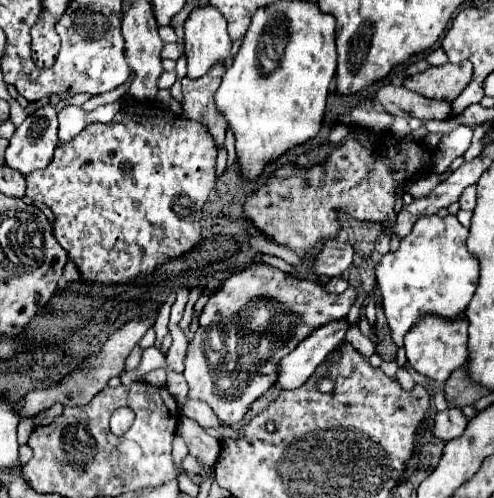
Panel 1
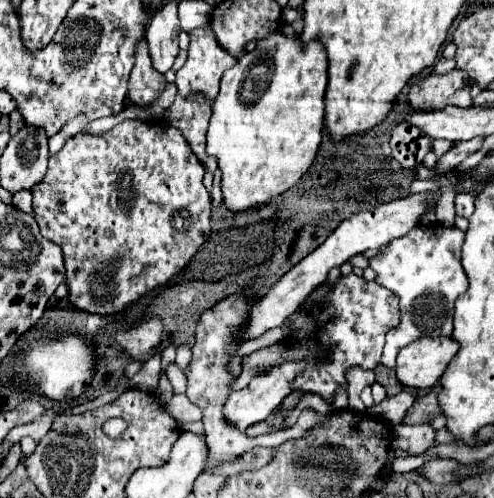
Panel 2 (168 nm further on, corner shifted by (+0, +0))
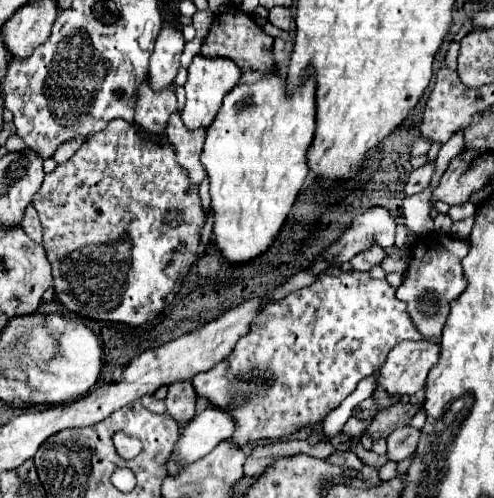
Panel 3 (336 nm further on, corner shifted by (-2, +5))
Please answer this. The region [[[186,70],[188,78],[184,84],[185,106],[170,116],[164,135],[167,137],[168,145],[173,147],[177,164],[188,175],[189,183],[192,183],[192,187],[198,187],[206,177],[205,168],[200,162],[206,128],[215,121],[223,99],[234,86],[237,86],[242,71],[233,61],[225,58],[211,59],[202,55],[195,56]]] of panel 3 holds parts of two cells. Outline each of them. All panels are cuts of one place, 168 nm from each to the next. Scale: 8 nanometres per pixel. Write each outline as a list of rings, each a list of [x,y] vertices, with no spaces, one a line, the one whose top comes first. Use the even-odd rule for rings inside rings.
[[[202,55],[195,56],[186,70],[188,72],[188,78],[184,84],[186,103],[180,110],[183,125],[187,130],[209,128],[221,109],[223,99],[234,86],[237,86],[242,71],[233,61],[225,58],[211,59]]]
[[[178,111],[170,116],[164,135],[168,145],[173,147],[177,164],[188,175],[189,183],[192,183],[192,187],[198,187],[206,177],[205,168],[200,162],[206,129],[187,130]]]

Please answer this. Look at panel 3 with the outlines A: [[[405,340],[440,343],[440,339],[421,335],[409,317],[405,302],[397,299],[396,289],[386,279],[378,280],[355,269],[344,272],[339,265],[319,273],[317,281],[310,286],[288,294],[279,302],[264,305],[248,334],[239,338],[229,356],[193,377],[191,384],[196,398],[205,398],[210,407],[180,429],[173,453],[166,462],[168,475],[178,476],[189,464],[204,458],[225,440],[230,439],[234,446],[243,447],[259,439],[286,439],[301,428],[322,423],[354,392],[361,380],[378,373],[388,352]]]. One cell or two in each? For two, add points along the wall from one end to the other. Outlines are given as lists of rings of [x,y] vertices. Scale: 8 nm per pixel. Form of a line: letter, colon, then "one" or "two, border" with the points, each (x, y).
A: two, border (210, 407), (222, 409), (230, 415), (234, 422), (234, 430), (230, 439)

